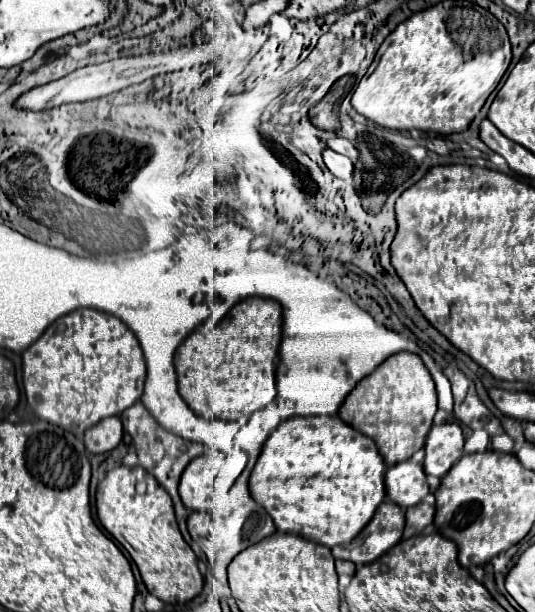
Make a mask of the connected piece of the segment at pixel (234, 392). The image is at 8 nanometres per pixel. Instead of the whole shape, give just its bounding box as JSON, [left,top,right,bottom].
[175,298,283,420]

